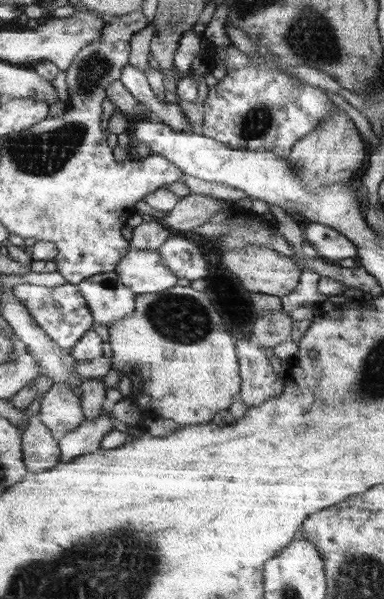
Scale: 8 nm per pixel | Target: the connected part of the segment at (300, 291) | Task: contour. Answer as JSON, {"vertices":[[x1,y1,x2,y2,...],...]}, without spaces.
{"vertices":[[303,268,301,278,299,278,299,286,287,294,281,296,281,306,285,313,291,313,293,309,300,307,305,303,315,303,318,305,326,300,327,296,321,294,317,288,317,284,321,276,311,268]]}

